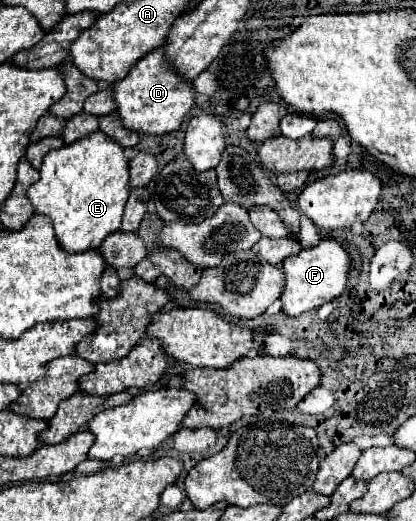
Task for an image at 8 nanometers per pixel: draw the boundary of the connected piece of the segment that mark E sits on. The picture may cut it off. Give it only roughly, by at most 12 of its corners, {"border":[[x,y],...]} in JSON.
{"border":[[98,130],[48,152],[28,188],[60,248],[120,228],[124,148]]}

